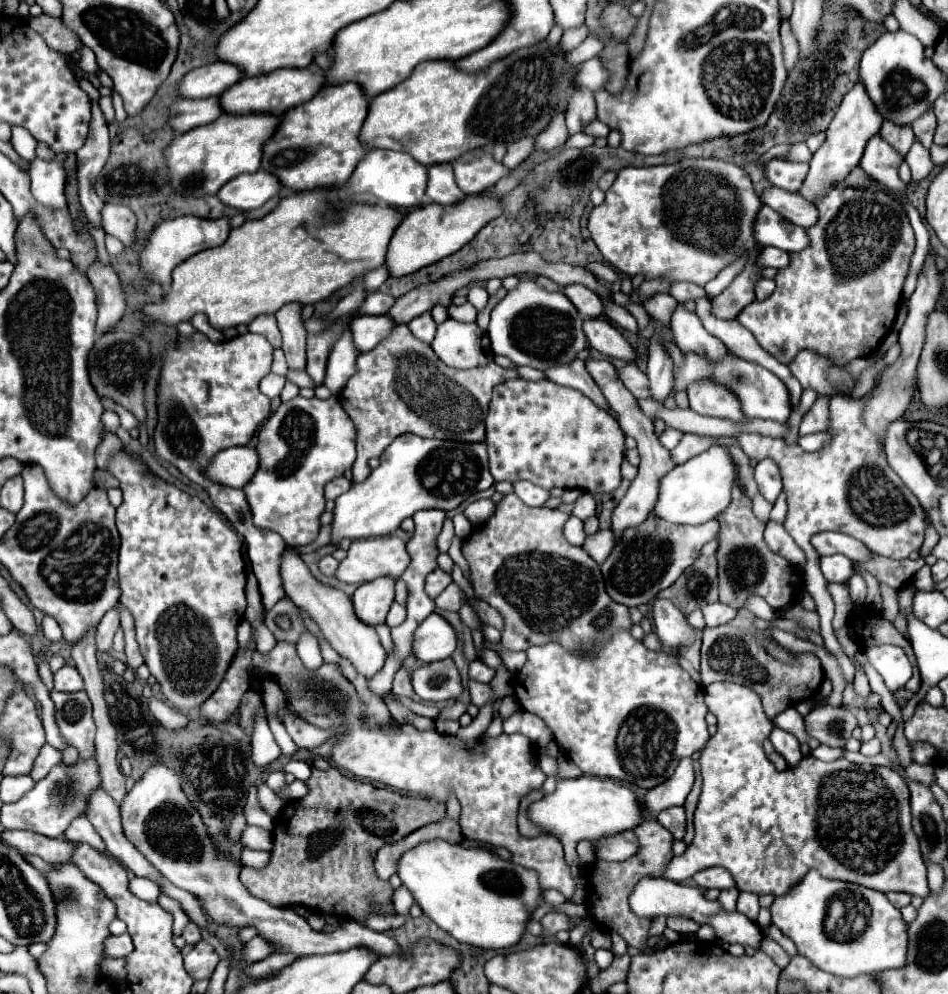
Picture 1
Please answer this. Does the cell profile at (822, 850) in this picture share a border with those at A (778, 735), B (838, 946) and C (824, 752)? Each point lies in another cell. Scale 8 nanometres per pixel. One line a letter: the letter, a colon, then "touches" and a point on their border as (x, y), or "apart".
A: touches (796, 764)
B: touches (823, 877)
C: touches (825, 760)

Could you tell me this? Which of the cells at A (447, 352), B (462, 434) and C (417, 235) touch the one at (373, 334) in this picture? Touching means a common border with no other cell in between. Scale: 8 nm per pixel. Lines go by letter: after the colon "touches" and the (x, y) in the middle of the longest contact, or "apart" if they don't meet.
A: apart
B: touches (378, 342)
C: apart

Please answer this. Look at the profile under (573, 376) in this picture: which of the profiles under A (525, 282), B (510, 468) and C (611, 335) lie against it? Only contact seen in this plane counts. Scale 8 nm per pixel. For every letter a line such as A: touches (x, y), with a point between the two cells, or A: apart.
A: touches (561, 365)
B: touches (580, 393)
C: apart

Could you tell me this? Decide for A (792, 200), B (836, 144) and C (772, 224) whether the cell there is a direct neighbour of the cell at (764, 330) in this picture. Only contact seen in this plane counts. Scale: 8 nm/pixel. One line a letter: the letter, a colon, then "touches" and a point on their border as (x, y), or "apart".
A: touches (818, 218)
B: touches (828, 192)
C: touches (808, 244)

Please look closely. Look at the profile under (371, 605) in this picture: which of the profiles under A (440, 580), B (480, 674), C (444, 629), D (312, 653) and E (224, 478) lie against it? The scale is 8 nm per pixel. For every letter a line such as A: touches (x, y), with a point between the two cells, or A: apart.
A: apart
B: apart
C: apart
D: apart
E: apart

